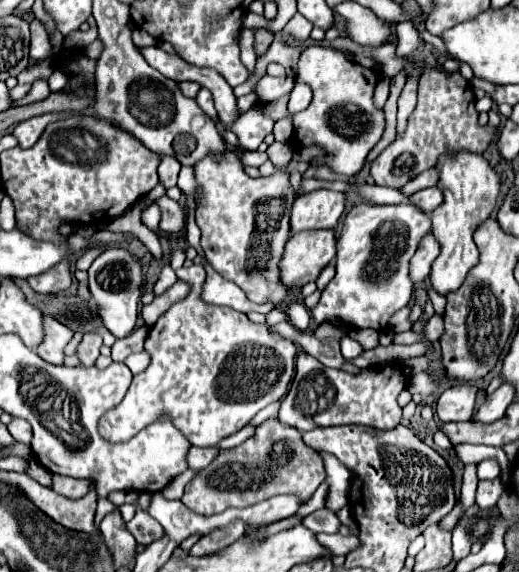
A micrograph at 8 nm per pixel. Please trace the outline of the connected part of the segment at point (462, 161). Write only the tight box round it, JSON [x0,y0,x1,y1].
[431,151,501,295]

